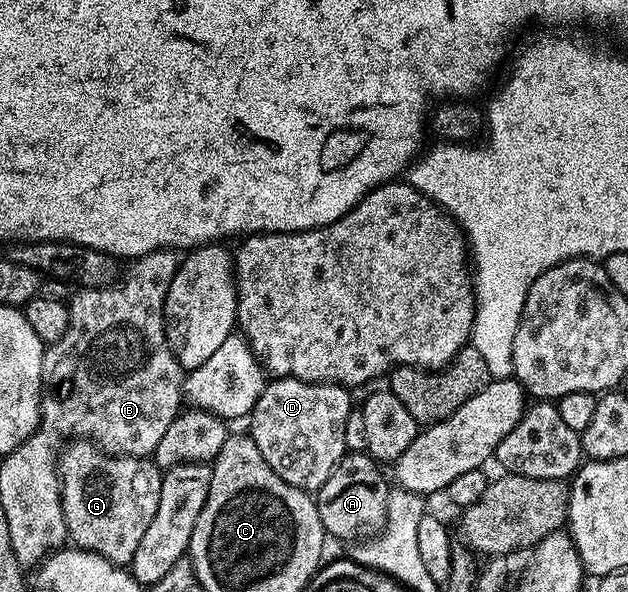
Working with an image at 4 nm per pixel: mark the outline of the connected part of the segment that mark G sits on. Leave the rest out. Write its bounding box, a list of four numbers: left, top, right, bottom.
[58,439,163,566]

